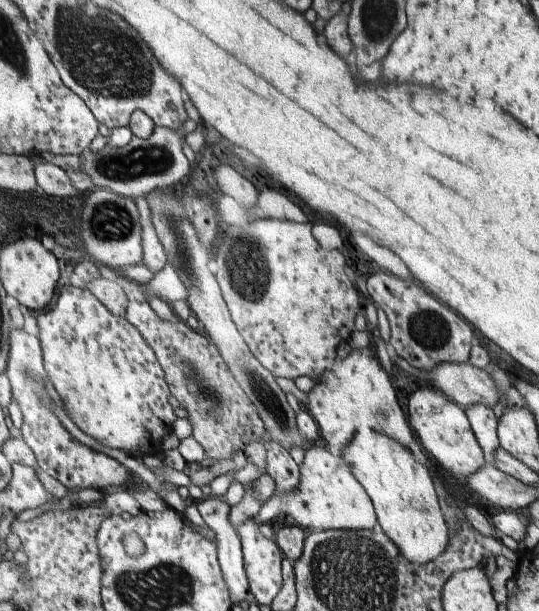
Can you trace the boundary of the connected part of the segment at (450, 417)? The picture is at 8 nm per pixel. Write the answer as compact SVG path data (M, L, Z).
M420 385L410 396L408 421L411 421L412 429L415 429L420 438L420 445L424 447L424 451L430 457L434 457L442 469L446 469L464 485L467 485L466 479L470 475L474 475L488 463L463 408L433 386Z

